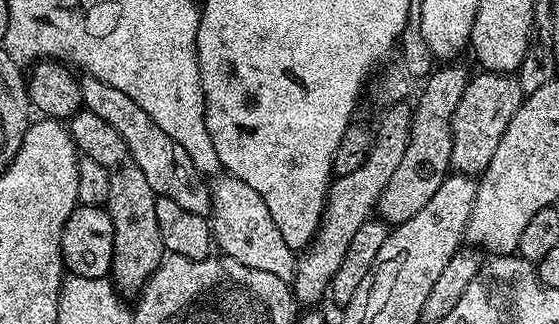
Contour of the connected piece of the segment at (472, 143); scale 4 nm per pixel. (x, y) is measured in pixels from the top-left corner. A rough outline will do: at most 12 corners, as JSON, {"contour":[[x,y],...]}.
{"contour":[[480,72],[452,113],[450,164],[484,173],[525,97]]}

